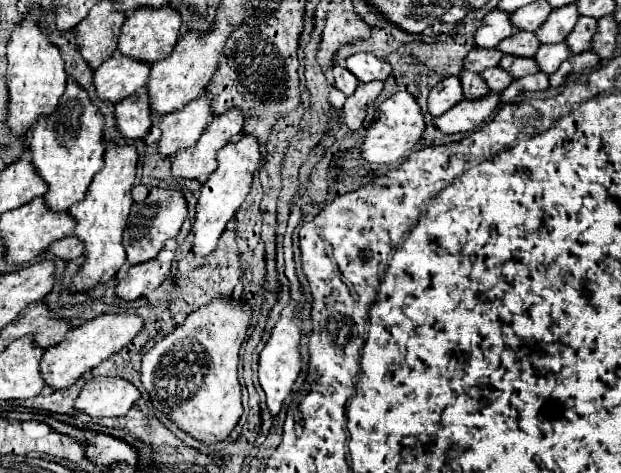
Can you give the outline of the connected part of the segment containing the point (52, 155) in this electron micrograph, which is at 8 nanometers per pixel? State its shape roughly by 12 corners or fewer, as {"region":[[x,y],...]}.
{"region":[[68,79],[28,139],[48,209],[84,199],[104,163],[102,113]]}

